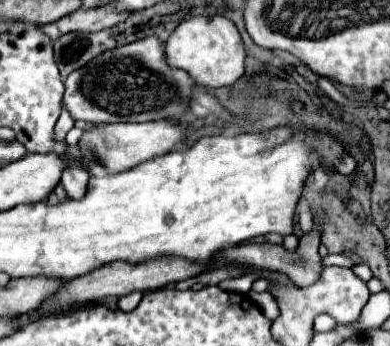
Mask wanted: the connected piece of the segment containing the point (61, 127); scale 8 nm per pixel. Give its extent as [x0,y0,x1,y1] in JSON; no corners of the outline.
[55,106,73,140]

